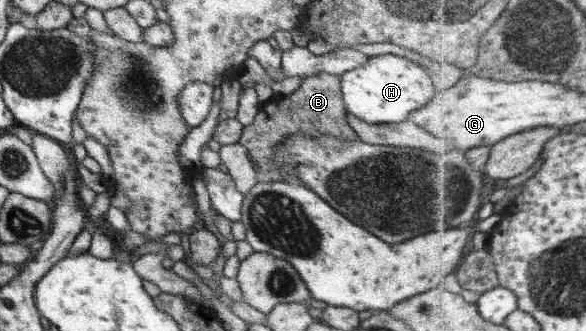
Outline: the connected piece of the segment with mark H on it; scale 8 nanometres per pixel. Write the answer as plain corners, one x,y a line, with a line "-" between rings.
394,54
371,56
362,66
338,76
345,113
372,124
397,123
407,119
412,111
423,107
431,99
437,87
432,78
427,70
412,60
411,55
400,57

